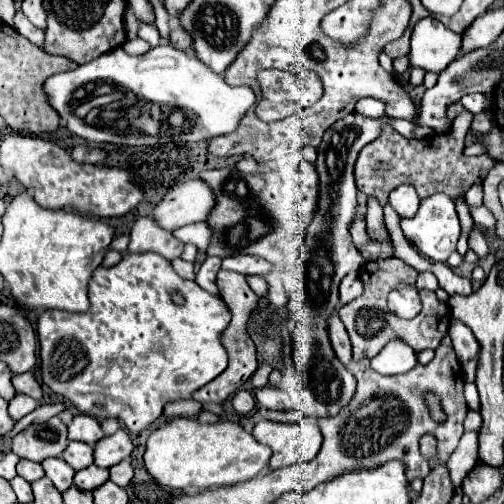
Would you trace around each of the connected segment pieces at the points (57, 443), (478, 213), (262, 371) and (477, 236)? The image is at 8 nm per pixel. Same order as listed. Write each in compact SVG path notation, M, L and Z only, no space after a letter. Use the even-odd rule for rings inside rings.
M53 416L43 424L31 424L23 432L13 436L13 452L33 462L61 456L67 444L67 426L61 422L59 416Z
M485 206L471 210L471 216L473 216L475 224L485 228L485 232L493 232L495 230L495 218L493 218L493 214Z
M261 366L253 376L251 376L251 384L255 386L255 388L263 388L263 386L267 386L269 384L269 374L271 374L271 366Z
M477 229L471 230L471 234L469 234L469 248L475 250L479 258L485 258L489 254L489 246L485 242L485 236Z

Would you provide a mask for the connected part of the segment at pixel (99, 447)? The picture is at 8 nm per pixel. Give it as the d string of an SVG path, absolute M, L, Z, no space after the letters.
M125 430L115 432L113 436L105 436L95 444L95 464L103 468L111 468L123 458L129 458L133 452L131 438Z

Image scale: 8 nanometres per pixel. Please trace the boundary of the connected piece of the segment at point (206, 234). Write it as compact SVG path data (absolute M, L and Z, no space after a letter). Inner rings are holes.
M199 222L199 224L187 224L183 228L175 230L175 236L185 242L185 244L195 244L199 251L204 252L210 244L212 230L207 222Z

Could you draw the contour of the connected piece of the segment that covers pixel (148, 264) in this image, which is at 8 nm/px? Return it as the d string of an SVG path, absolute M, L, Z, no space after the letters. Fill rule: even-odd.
M125 252L121 262L111 266L111 268L105 268L105 266L99 266L95 272L93 272L93 278L89 282L89 298L91 298L91 308L83 314L71 314L71 312L63 312L63 310L45 310L39 320L37 320L37 338L39 338L39 356L41 356L41 376L43 376L43 384L47 384L55 394L61 394L65 400L69 400L77 410L85 412L85 414L91 414L91 416L97 416L99 420L105 420L105 418L117 418L125 424L125 428L133 434L139 434L143 432L151 422L155 422L161 412L163 412L163 406L167 402L175 402L175 400L187 400L191 398L191 394L195 390L199 390L201 386L205 386L207 382L211 382L213 378L217 378L225 368L227 368L227 352L225 348L221 346L219 342L219 334L223 332L223 328L229 324L231 320L231 310L227 308L227 304L219 298L219 296L211 296L207 290L199 288L199 284L195 284L193 280L185 280L185 278L179 278L171 266L169 260L163 260L163 256L157 256L157 252L141 252L141 254L133 254L133 252ZM169 288L177 288L183 296L185 296L185 304L183 306L177 306L171 302L169 298ZM87 394L99 394L103 398L109 398L115 402L115 408L109 408L109 406L101 406L95 404L91 406L91 402L73 402L75 396L87 396Z

